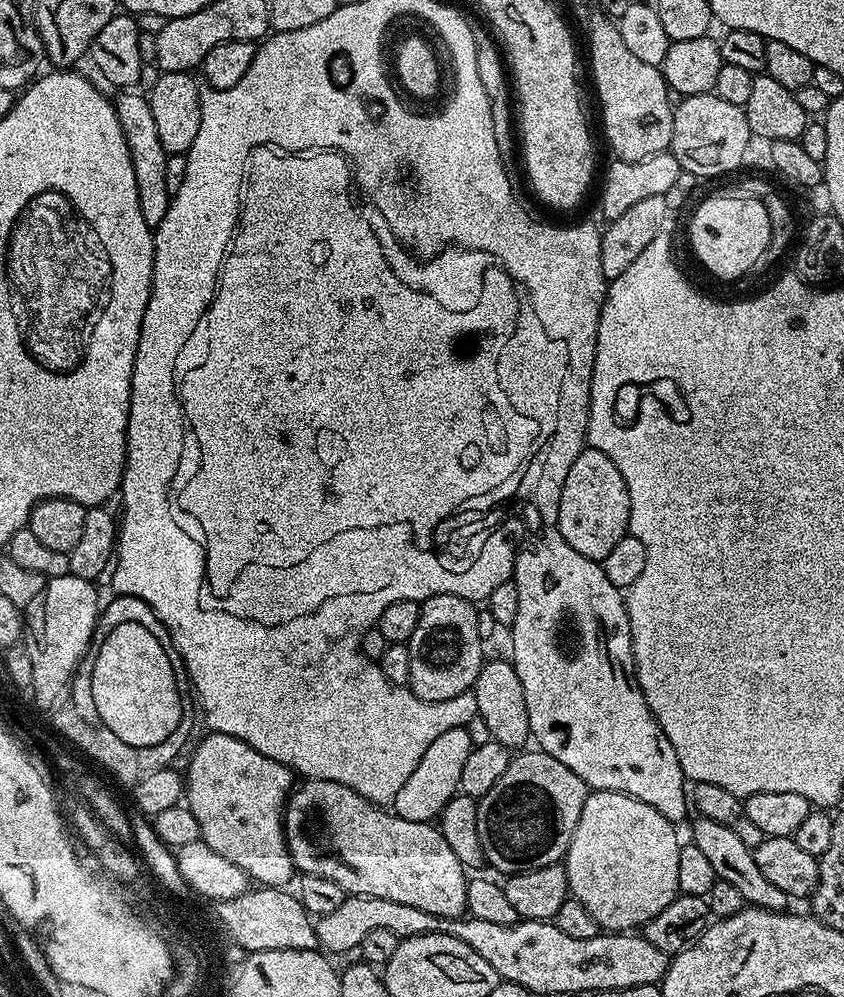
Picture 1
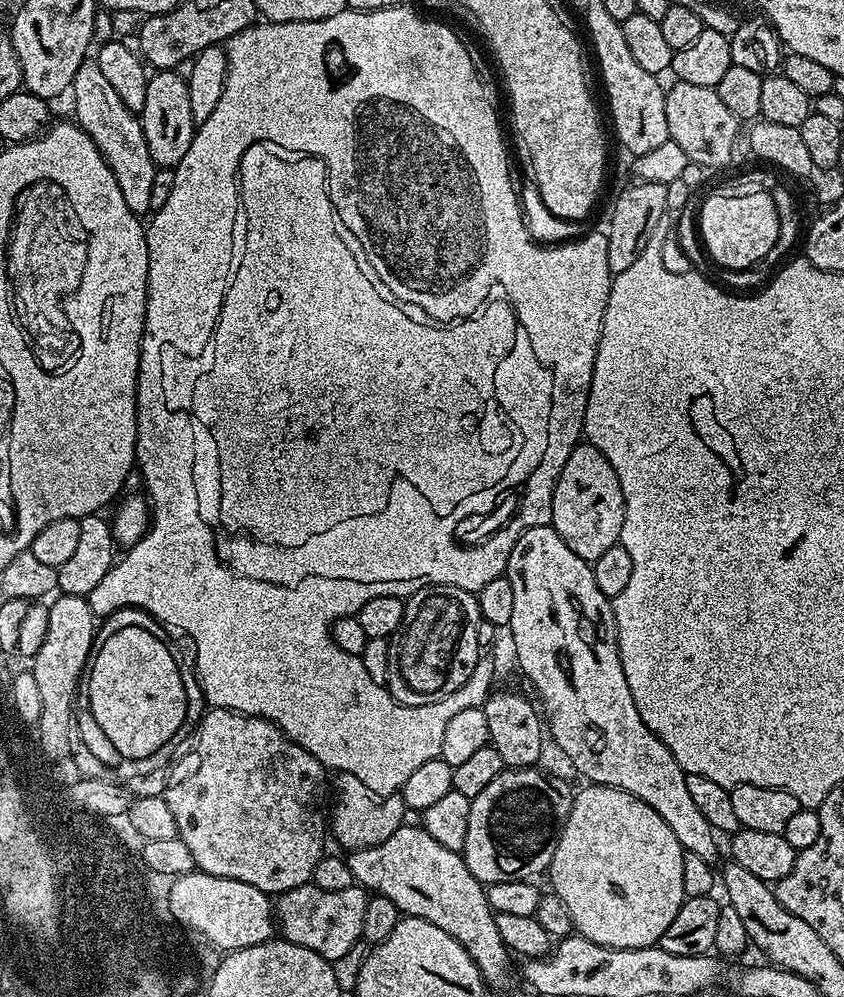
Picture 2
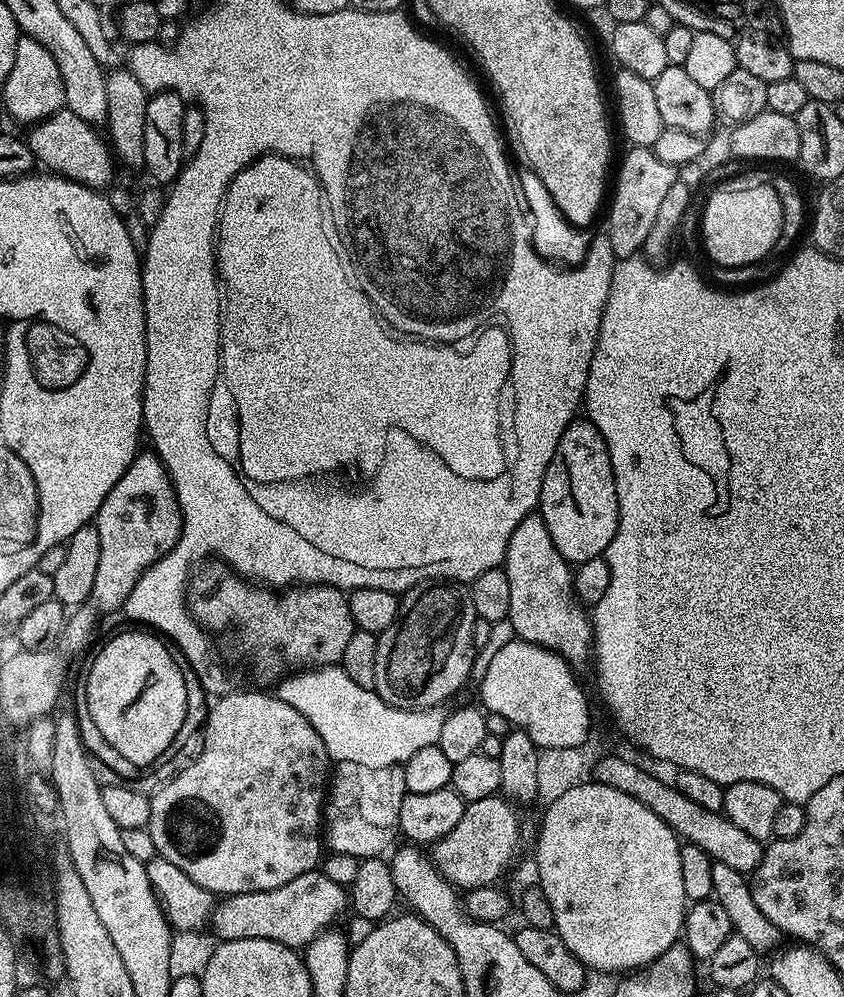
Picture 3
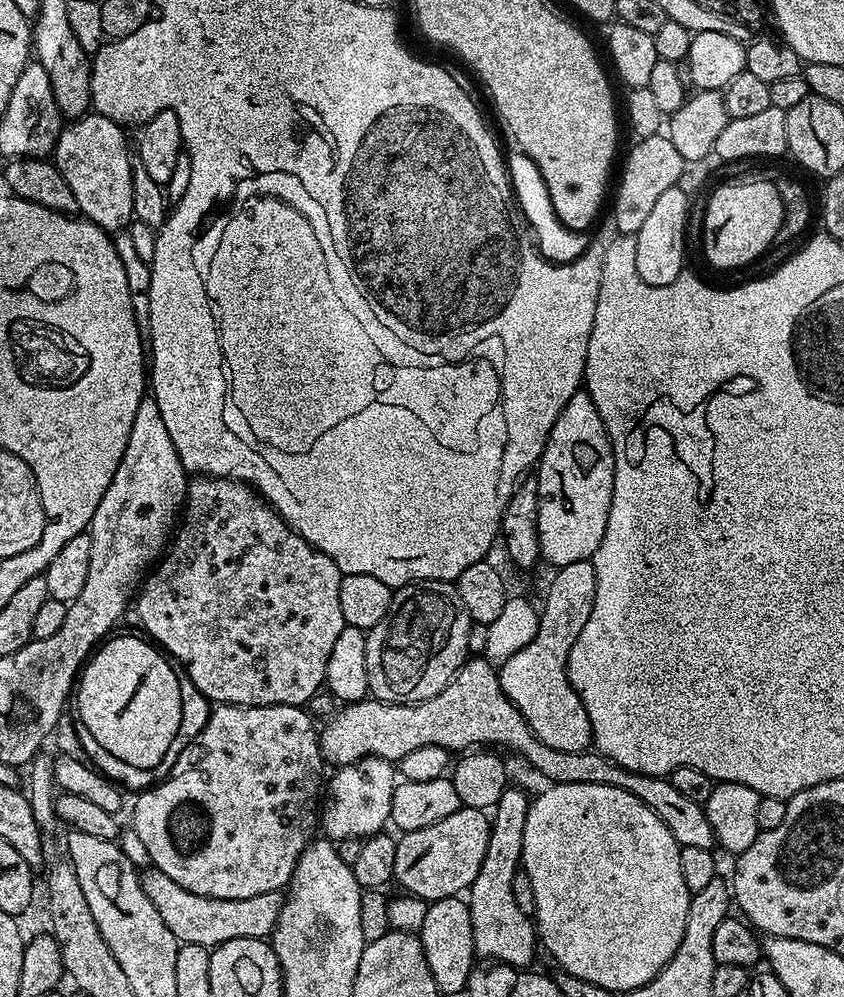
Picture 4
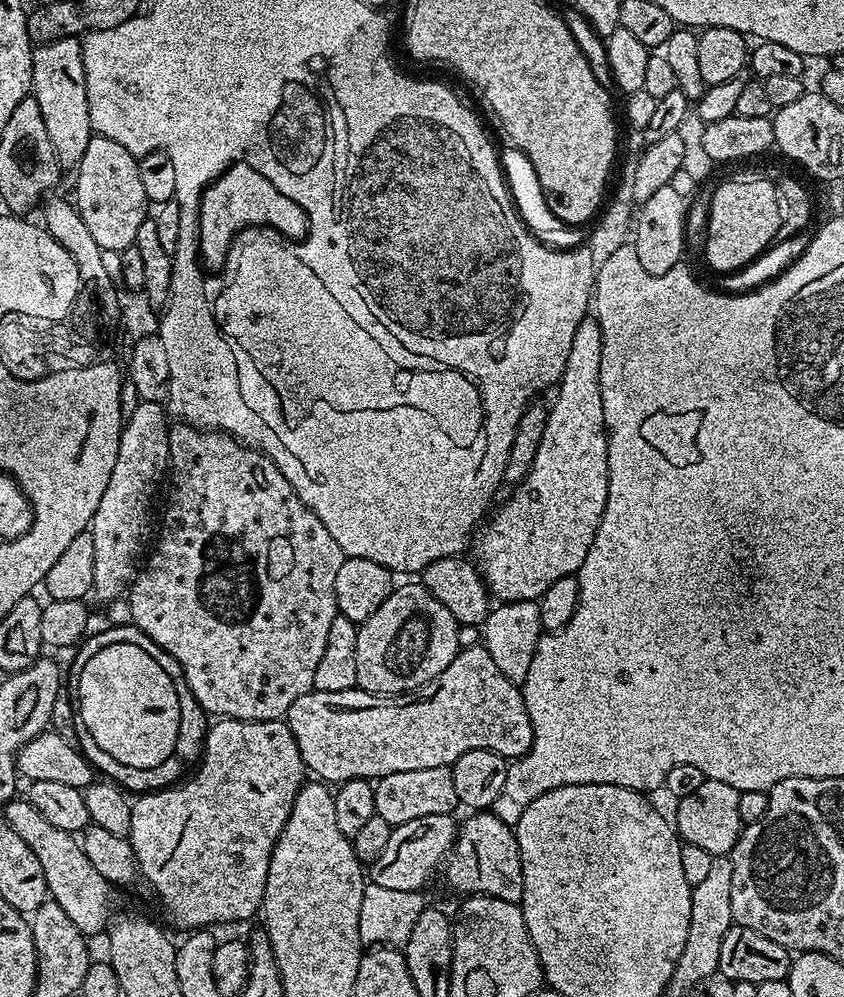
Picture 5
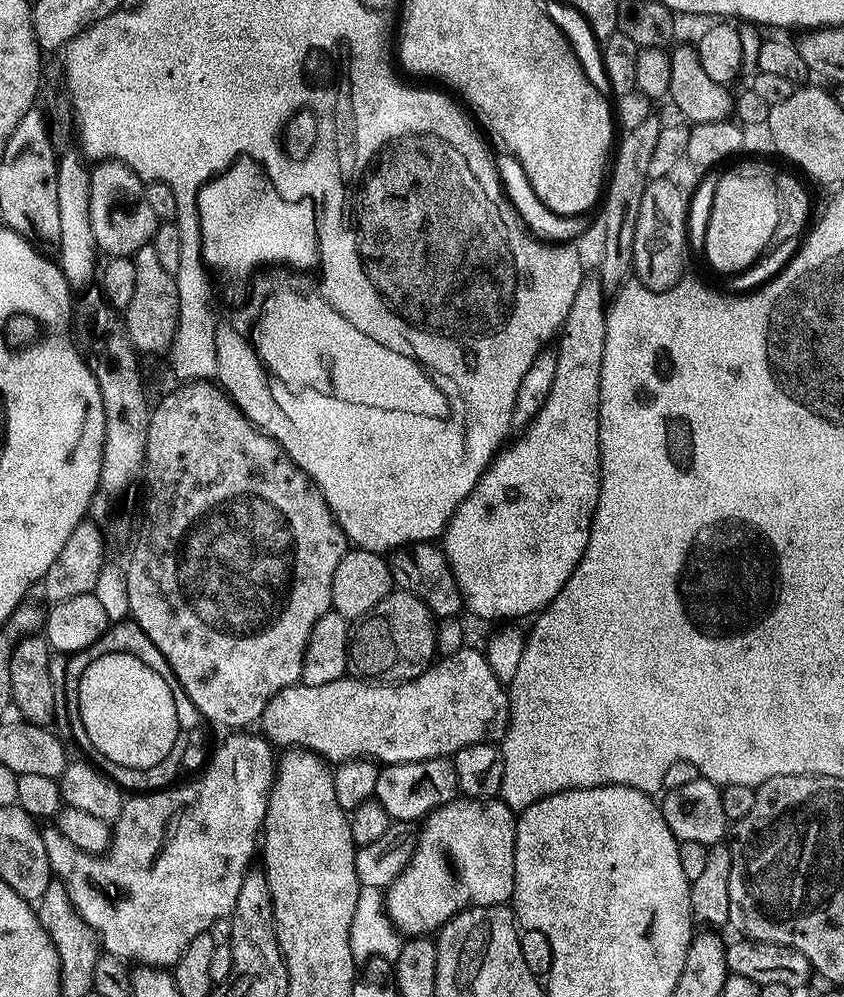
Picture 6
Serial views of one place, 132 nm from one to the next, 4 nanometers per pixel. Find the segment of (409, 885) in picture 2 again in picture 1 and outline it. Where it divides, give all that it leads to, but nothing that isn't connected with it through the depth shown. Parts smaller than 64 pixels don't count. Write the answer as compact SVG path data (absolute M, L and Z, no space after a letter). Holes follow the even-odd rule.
M305 779L303 783L289 795L284 809L284 837L288 839L297 873L309 872L318 878L330 878L330 882L338 882L348 896L386 898L451 920L465 915L469 877L464 865L458 862L458 854L450 850L435 823L407 821L383 807L368 803L365 796L338 782Z

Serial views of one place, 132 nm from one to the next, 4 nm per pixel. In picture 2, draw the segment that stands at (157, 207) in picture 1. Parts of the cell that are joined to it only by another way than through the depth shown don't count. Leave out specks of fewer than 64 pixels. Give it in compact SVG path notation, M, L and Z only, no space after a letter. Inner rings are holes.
M92 58L85 59L84 64L78 66L78 74L74 74L70 96L73 96L72 108L76 111L75 123L79 124L80 129L91 138L94 146L98 146L110 170L114 170L114 178L118 181L118 187L122 189L122 199L126 202L126 206L130 206L130 210L136 216L147 217L152 212L150 190L154 187L154 174L157 166L154 158L150 158L150 146L146 146L146 134L140 125L139 115L132 112L130 106L122 102L122 98L118 98L114 86L110 86L109 80L103 76L102 70L98 70L95 59Z

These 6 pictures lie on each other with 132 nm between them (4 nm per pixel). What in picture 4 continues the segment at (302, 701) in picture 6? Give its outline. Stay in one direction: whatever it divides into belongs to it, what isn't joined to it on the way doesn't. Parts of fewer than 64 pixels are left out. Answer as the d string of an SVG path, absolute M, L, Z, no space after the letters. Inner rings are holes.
M487 659L465 660L457 670L456 677L441 692L434 694L434 698L423 700L421 704L385 704L383 700L365 698L357 704L344 704L341 709L325 722L324 728L322 724L318 732L320 754L329 765L346 765L367 756L399 762L404 755L424 746L440 746L449 750L472 750L477 746L509 748L525 756L529 766L537 768L552 784L614 786L634 794L634 798L646 802L646 806L650 806L650 810L654 810L654 814L666 822L670 834L674 834L681 848L702 846L711 849L716 844L704 805L690 802L690 798L685 798L672 785L671 779L631 772L595 750L563 752L543 744L532 733L514 702L506 698L500 685L500 673Z

